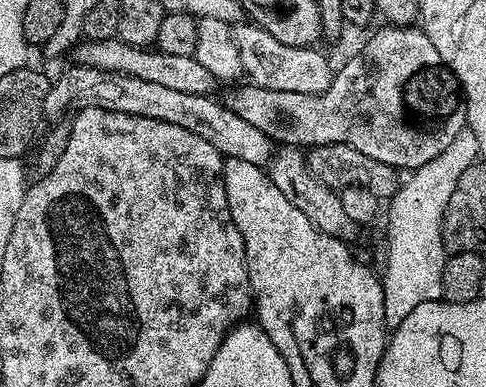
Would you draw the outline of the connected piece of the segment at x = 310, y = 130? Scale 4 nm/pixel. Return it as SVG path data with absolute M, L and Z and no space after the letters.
M385 24L384 29L380 29L364 46L361 47L360 53L356 53L344 66L337 68L332 74L332 82L325 93L315 93L314 95L298 95L298 91L270 91L266 87L258 87L251 83L237 84L235 87L228 87L222 96L222 104L224 108L234 111L234 115L238 115L238 119L246 119L246 123L250 123L250 127L258 127L258 131L265 133L267 137L271 137L273 142L279 143L284 147L311 147L313 145L353 145L358 151L362 151L362 155L370 155L370 159L378 159L378 163L386 163L394 167L398 171L411 171L422 167L422 163L430 163L430 159L438 159L438 155L442 155L442 151L446 151L446 147L450 147L452 142L458 135L458 131L466 128L468 123L468 112L466 111L466 103L464 102L464 91L460 88L460 81L452 74L451 71L444 66L442 55L438 55L434 43L430 43L430 39L419 27L405 27L403 25Z

